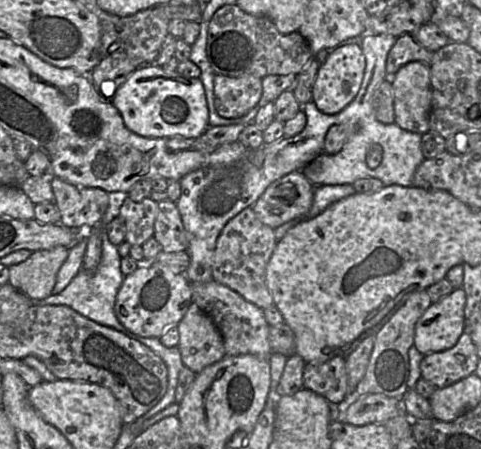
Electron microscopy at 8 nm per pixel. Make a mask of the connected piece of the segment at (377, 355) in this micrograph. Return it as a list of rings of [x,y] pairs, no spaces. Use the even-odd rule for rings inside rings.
[[[423,290],[417,293],[413,293],[408,300],[405,302],[405,304],[398,309],[398,311],[391,317],[391,319],[382,327],[382,329],[376,334],[375,336],[375,343],[374,343],[374,347],[370,356],[370,360],[368,363],[368,366],[366,368],[366,372],[364,377],[361,379],[361,381],[358,383],[356,391],[360,396],[363,395],[367,395],[367,394],[383,394],[387,397],[390,398],[394,398],[394,399],[398,399],[398,400],[402,400],[402,405],[403,405],[403,398],[404,395],[406,393],[406,391],[408,390],[407,388],[407,380],[408,380],[408,376],[409,376],[409,371],[410,371],[410,364],[409,364],[409,349],[412,345],[414,345],[414,335],[415,335],[415,325],[417,323],[417,321],[420,319],[420,317],[424,314],[424,312],[427,310],[427,308],[432,304],[432,301],[429,297],[429,294],[427,292],[427,290]]]

